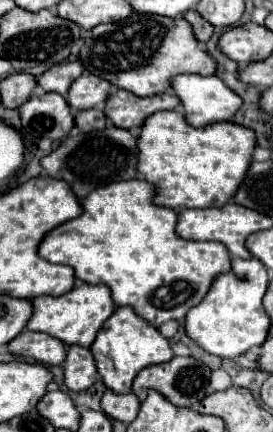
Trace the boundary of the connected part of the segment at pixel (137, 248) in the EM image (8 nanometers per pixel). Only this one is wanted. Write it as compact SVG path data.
M142 179L96 187L96 191L90 191L84 197L84 201L80 201L82 205L80 217L70 219L44 235L38 247L38 255L50 263L70 265L76 277L84 283L108 285L112 291L112 301L118 307L128 305L134 309L136 315L146 319L150 325L160 327L164 321L184 319L190 307L198 305L204 299L212 279L224 271L230 271L230 255L228 255L228 249L216 241L180 239L174 231L174 225L178 219L176 211L168 207L152 205L152 199L150 199L152 193L154 189L150 187L150 183L144 183Z

